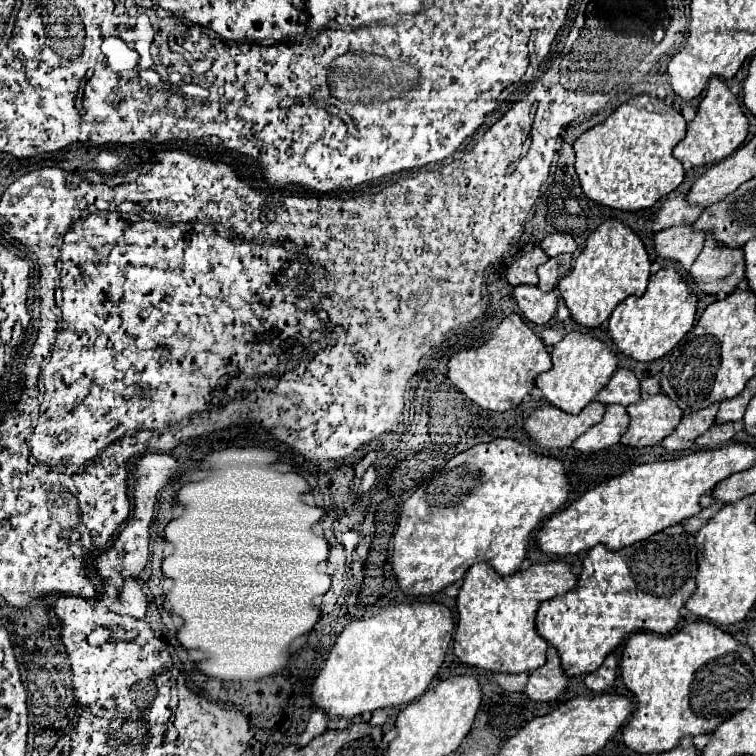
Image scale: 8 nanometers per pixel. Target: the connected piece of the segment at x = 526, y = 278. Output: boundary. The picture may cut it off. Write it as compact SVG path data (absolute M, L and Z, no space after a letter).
M533 248L531 252L527 252L525 256L521 256L519 260L515 260L509 270L507 270L507 282L511 286L519 286L519 284L531 284L537 286L537 266L547 262L547 254L541 248Z

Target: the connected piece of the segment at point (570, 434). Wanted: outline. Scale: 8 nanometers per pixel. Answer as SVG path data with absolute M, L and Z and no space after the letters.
M599 402L587 404L587 408L583 408L583 412L575 416L543 404L527 416L523 430L541 448L569 448L575 438L579 438L591 426L599 424L603 412L605 406L601 406Z

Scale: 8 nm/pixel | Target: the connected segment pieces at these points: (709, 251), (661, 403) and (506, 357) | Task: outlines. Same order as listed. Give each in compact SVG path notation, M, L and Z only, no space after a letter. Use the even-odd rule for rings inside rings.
M707 236L705 240L705 248L701 250L699 258L695 260L695 264L689 270L691 280L697 284L697 288L703 294L731 294L737 284L743 280L745 276L745 268L743 268L743 252L741 248L723 248L719 244L715 244L715 240L711 240L711 236Z
M665 394L649 396L627 408L629 428L621 438L623 446L645 448L655 446L667 438L681 420L681 410Z
M509 314L497 326L495 334L481 346L461 350L449 358L447 378L459 388L469 400L479 404L485 410L505 412L513 406L519 406L521 400L535 388L535 378L541 372L551 368L551 356L543 340L529 328L529 324L519 314ZM475 382L475 390L465 390Z

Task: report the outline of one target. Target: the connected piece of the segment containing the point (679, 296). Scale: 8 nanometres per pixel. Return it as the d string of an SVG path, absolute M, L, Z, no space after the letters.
M661 268L647 286L647 292L637 298L629 296L625 302L621 302L611 318L609 318L609 336L615 342L615 346L629 358L637 362L649 362L665 356L669 350L673 350L681 338L693 328L695 322L695 308L697 296L691 292L691 288L683 282L681 274L673 268Z

